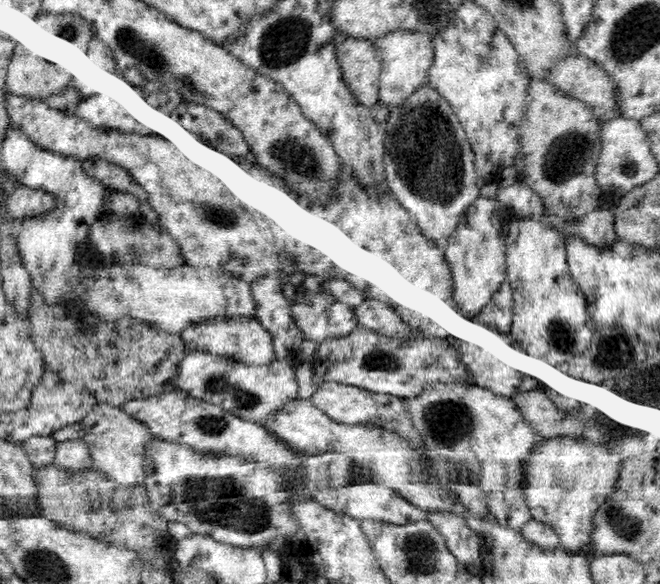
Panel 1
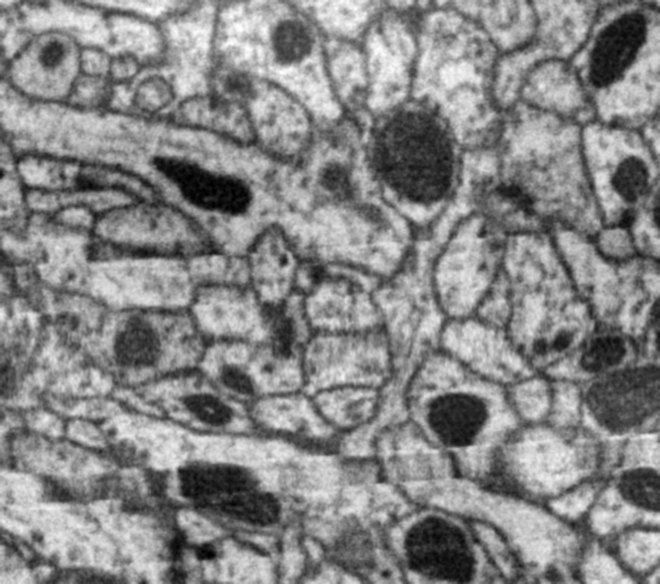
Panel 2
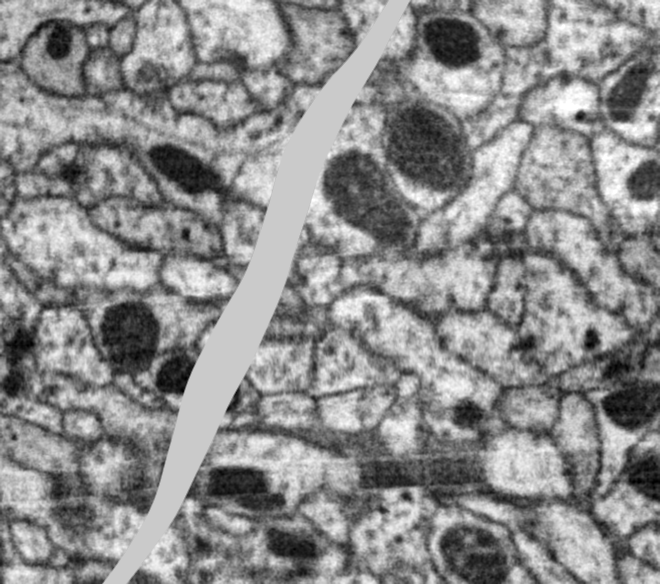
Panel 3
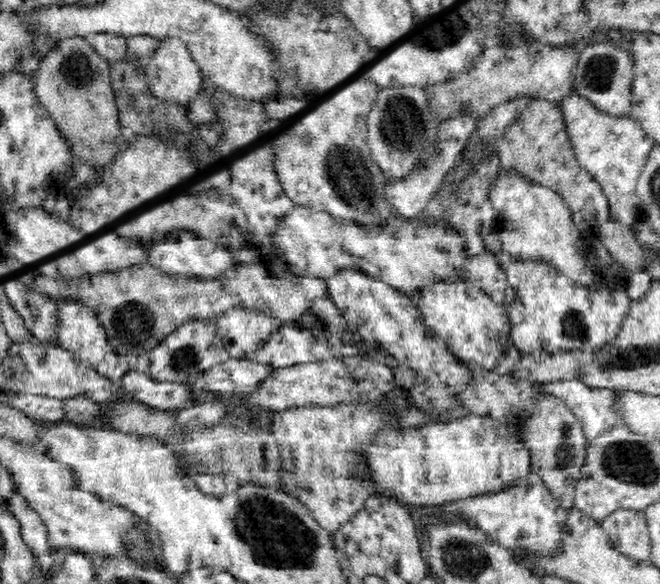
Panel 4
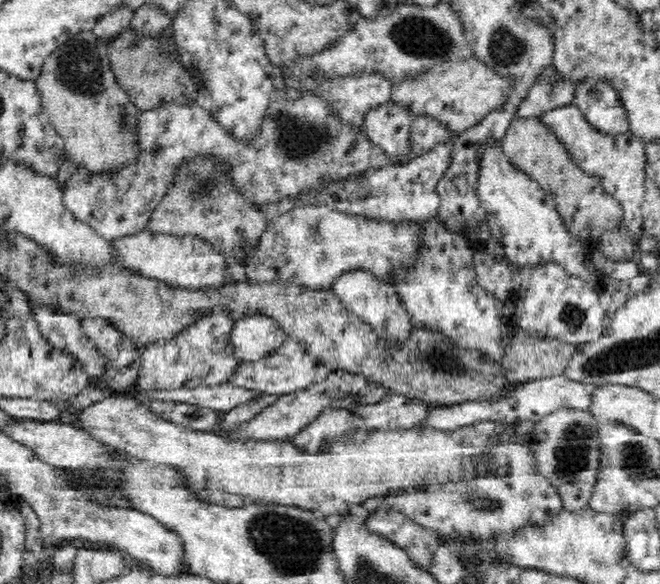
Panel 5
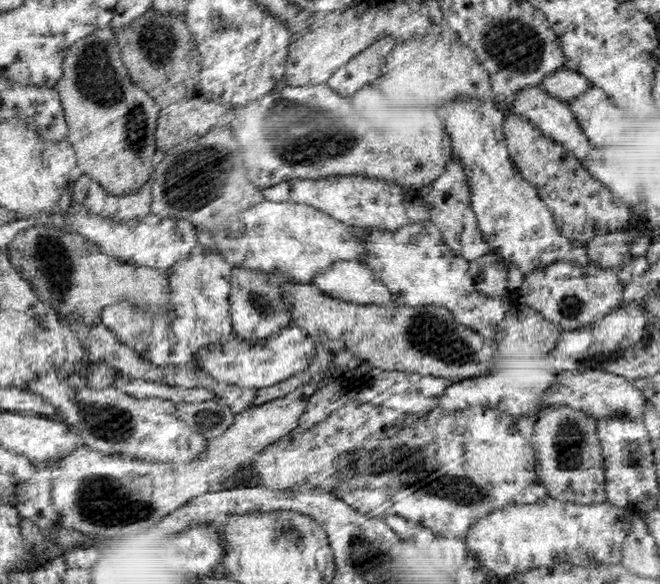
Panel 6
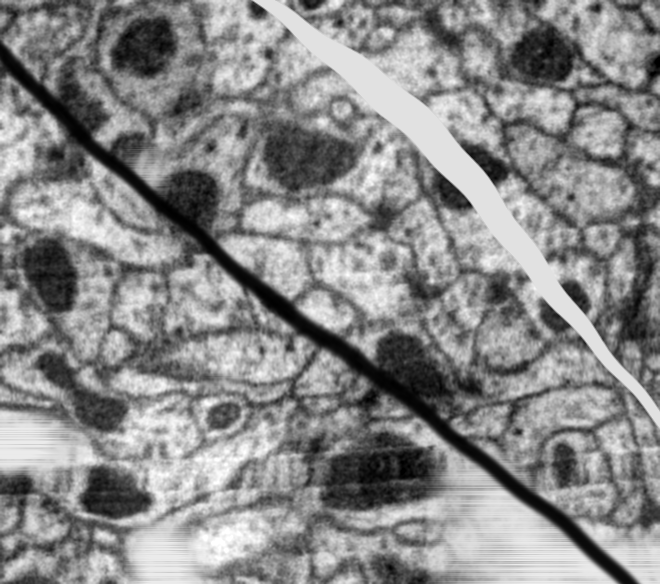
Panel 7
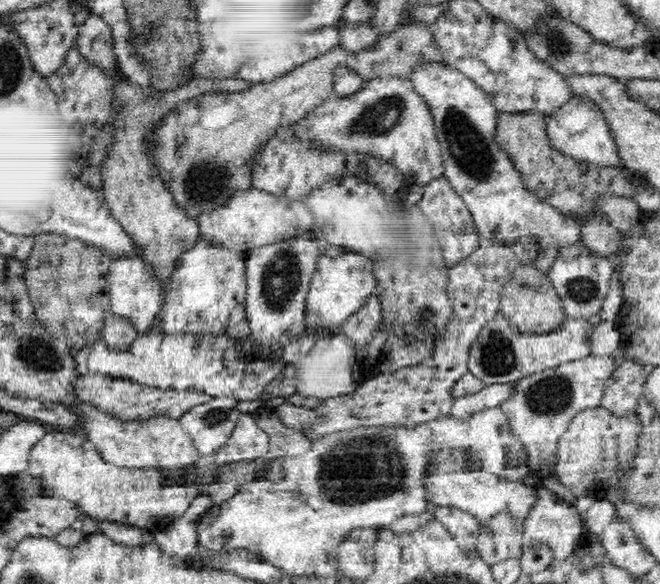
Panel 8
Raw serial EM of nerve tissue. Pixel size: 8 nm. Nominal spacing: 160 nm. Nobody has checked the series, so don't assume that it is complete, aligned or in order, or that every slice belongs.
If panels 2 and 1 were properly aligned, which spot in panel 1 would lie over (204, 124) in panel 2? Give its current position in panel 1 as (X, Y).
(206, 123)

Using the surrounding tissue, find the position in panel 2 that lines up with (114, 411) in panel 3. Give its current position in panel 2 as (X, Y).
(118, 416)

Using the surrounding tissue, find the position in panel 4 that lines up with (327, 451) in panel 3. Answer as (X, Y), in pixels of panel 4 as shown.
(301, 431)

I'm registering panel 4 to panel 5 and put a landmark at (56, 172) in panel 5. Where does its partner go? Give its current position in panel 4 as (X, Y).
(61, 192)

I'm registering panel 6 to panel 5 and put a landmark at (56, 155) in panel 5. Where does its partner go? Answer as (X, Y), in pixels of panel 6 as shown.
(60, 155)

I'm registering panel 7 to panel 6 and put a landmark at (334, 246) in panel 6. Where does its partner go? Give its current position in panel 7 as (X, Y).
(315, 279)

